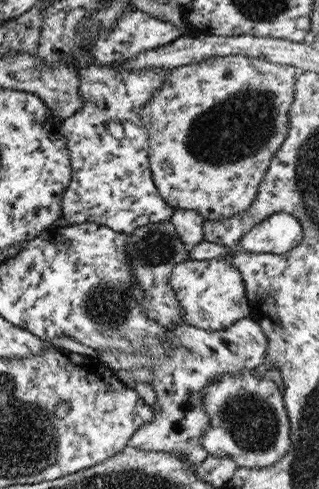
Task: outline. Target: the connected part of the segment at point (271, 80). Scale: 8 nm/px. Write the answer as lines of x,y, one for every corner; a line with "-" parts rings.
251,55
215,56
194,64
187,64
171,70
165,76
164,84
154,93
154,96
141,110
140,120
149,134
150,170
159,195
172,207
196,211
204,220
219,221
233,217
245,211
257,195
260,183
263,181
267,168
273,156
279,151
289,129
289,110
294,100
294,87
299,70
295,66
271,63
263,58

